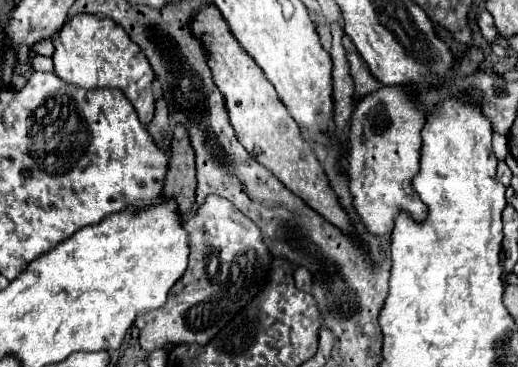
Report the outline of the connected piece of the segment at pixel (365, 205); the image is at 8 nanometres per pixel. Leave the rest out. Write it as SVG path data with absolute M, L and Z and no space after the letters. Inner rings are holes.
M383 85L371 95L365 95L353 111L349 133L351 193L355 197L353 203L357 213L373 235L389 235L399 209L409 211L415 221L423 221L427 215L427 207L411 185L411 179L419 173L419 133L423 125L425 119L419 113L419 105L411 101L411 93L407 93L405 85ZM383 121L389 123L389 127L379 127Z

